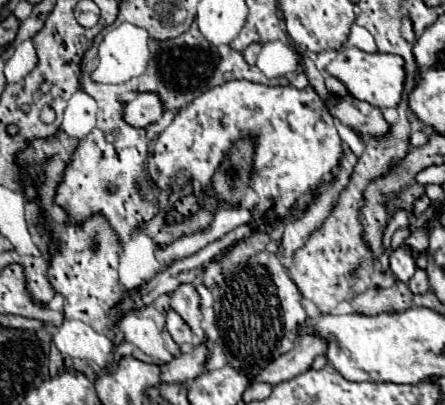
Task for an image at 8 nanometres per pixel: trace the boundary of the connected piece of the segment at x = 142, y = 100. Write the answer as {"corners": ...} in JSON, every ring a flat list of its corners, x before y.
{"corners":[[139,93,133,101,125,103,125,121,133,127,147,127,163,117,163,103,159,95]]}

